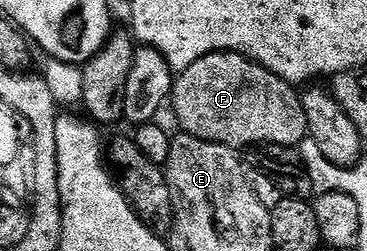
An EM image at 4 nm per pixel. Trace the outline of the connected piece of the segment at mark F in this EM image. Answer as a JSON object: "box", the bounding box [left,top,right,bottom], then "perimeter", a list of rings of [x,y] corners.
{"box":[169,50,308,150],"perimeter":[[[216,50],[193,62],[185,71],[174,77],[169,93],[169,108],[175,111],[179,124],[188,136],[223,144],[227,148],[242,150],[250,144],[262,146],[276,144],[295,148],[308,137],[306,110],[303,109],[300,93],[292,85],[273,74],[262,64],[248,60],[240,52]]]}

